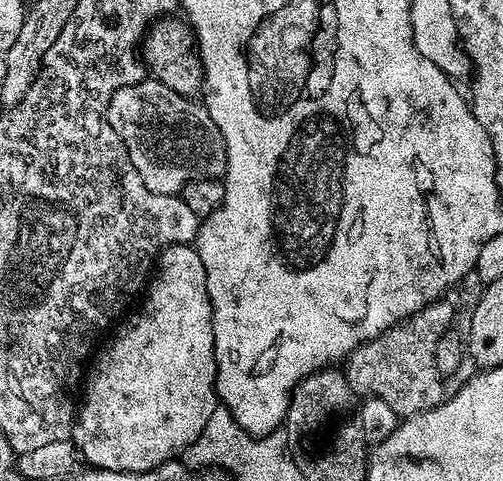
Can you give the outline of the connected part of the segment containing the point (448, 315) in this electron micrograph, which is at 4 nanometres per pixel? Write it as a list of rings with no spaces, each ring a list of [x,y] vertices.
[[[449,299],[431,302],[406,321],[391,326],[386,333],[380,333],[350,353],[343,365],[347,383],[358,398],[375,397],[405,419],[435,408],[443,400],[443,375],[437,370],[435,347],[440,336],[454,325],[453,305]]]

